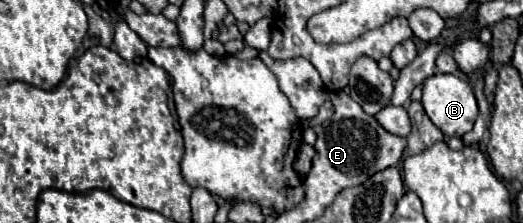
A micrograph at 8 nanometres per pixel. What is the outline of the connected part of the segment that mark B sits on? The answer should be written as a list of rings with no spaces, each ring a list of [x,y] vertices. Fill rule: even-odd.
[[[433,74],[423,82],[423,100],[421,100],[427,116],[431,122],[445,134],[445,136],[463,136],[473,130],[473,124],[479,116],[475,94],[469,82],[461,76],[453,74]]]

